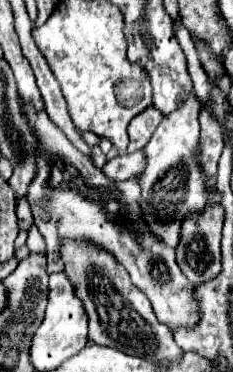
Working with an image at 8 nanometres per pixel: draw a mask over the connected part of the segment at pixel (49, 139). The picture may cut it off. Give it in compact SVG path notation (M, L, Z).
M22 96L20 104L22 104L22 112L28 120L30 130L34 132L38 146L34 150L36 156L36 176L28 186L26 192L26 200L32 208L34 214L34 224L38 226L38 230L42 232L42 236L46 238L46 250L48 250L48 264L46 264L46 272L54 274L54 272L62 272L62 258L58 254L58 238L86 238L92 240L96 246L102 246L106 250L110 250L110 254L114 254L114 258L130 272L132 282L148 296L152 310L156 314L156 318L166 324L170 328L170 332L178 330L178 328L194 328L200 324L200 306L198 306L198 294L194 290L194 284L182 274L180 266L176 264L176 256L174 250L170 250L168 246L162 246L160 242L156 242L156 238L146 232L146 226L142 222L142 214L138 214L138 178L126 180L126 182L110 182L108 178L104 178L102 170L96 168L80 150L76 150L70 140L64 136L64 132L48 118L48 114L44 110L36 110L32 106L32 102L26 102Z

